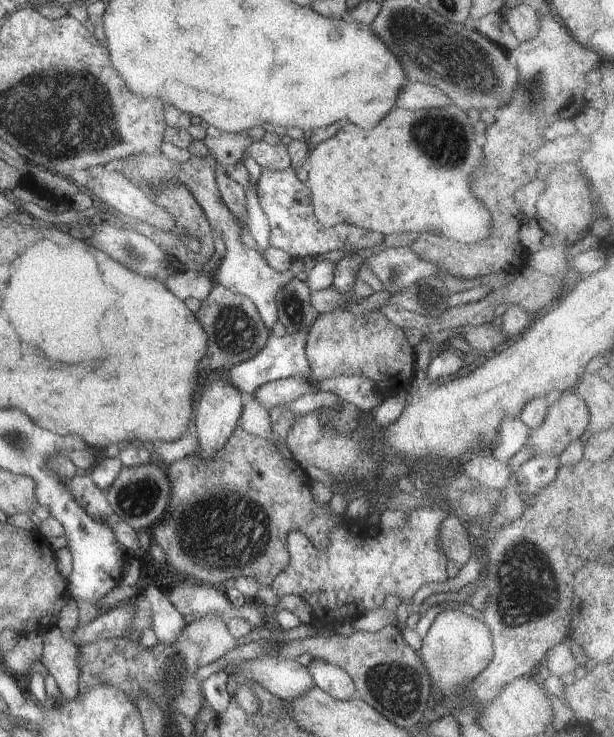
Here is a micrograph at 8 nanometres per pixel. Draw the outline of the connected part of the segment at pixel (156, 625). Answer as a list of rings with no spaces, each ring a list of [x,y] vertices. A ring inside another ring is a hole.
[[[148,586],[139,594],[139,599],[150,604],[152,612],[152,630],[154,630],[160,643],[164,646],[174,644],[174,640],[184,632],[188,626],[189,619],[176,610],[156,586]]]

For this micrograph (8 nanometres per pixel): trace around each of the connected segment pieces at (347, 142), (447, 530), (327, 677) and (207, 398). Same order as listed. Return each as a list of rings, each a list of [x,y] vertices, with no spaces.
[[[446,106],[446,108],[430,108],[430,110],[416,110],[416,112],[408,112],[401,108],[391,109],[374,128],[366,130],[352,123],[346,123],[338,134],[331,136],[328,140],[324,140],[316,145],[310,153],[310,162],[308,168],[308,179],[306,183],[310,187],[313,205],[315,206],[315,217],[321,225],[326,228],[332,228],[337,224],[351,224],[375,233],[400,234],[402,232],[430,233],[439,237],[446,237],[458,242],[466,244],[476,244],[490,238],[493,233],[493,217],[486,208],[482,208],[482,202],[478,202],[468,188],[468,176],[472,174],[474,166],[480,162],[482,156],[482,146],[479,146],[475,140],[475,131],[470,126],[472,120],[466,114],[460,114],[454,106]]]
[[[450,510],[448,518],[440,526],[438,546],[450,562],[462,567],[472,556],[473,544],[466,531],[467,521],[461,518]]]
[[[314,659],[308,665],[308,670],[315,686],[320,687],[332,698],[342,701],[361,698],[354,680],[340,666],[324,662],[324,660]]]
[[[222,368],[222,370],[218,370],[215,374],[214,382],[210,386],[203,388],[202,399],[200,404],[196,406],[196,414],[194,414],[196,440],[198,440],[198,452],[194,456],[200,456],[204,460],[216,458],[216,454],[226,446],[228,438],[238,428],[238,418],[242,414],[243,405],[246,401],[246,397],[238,388],[228,384],[228,380],[226,380],[226,374],[228,374],[227,368]]]

